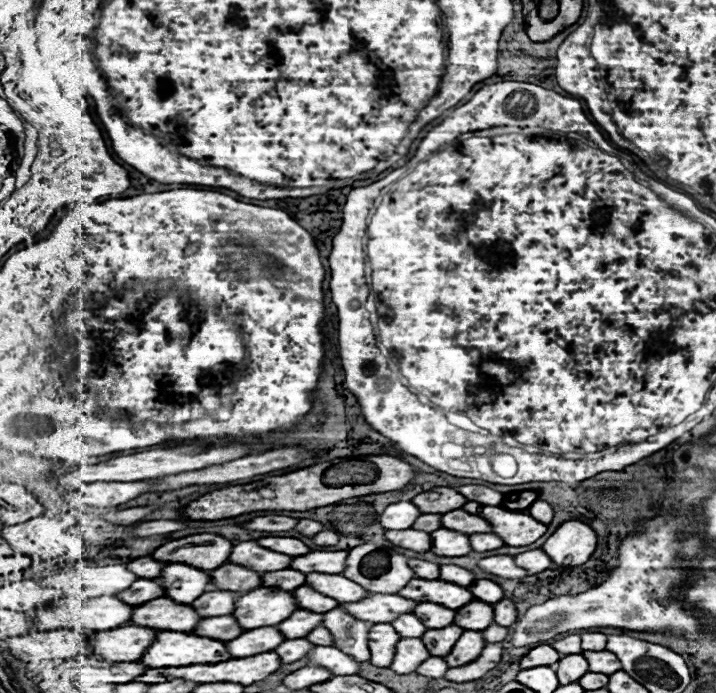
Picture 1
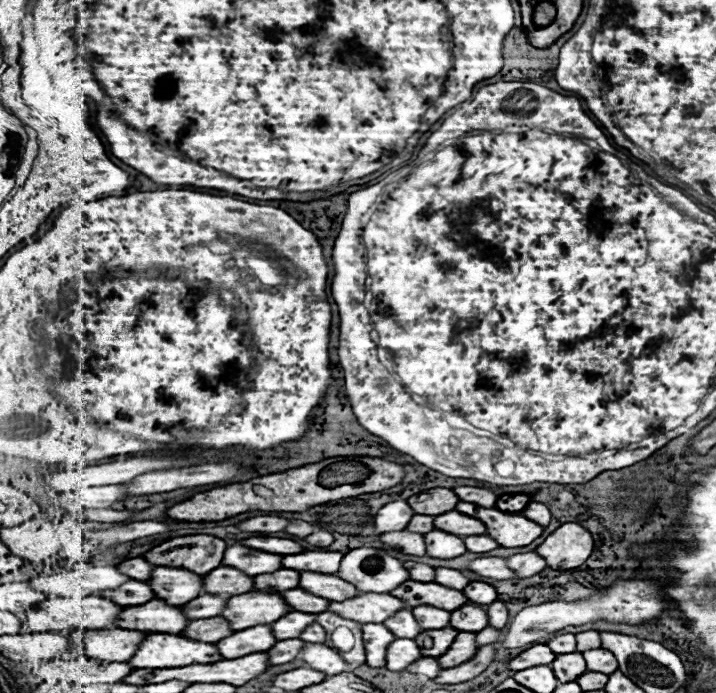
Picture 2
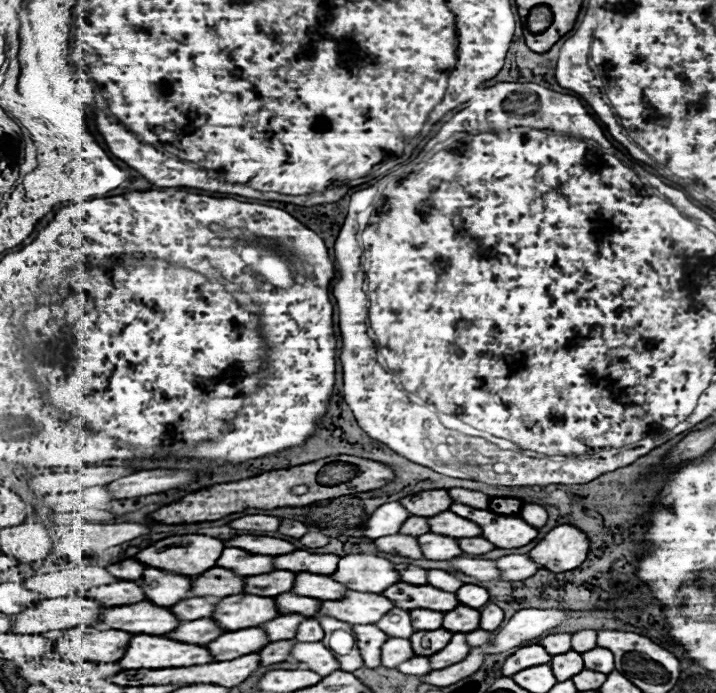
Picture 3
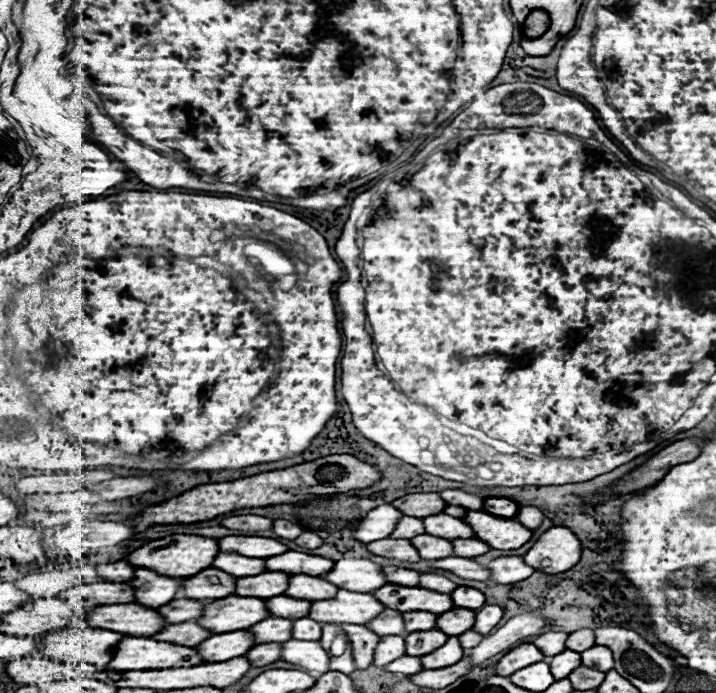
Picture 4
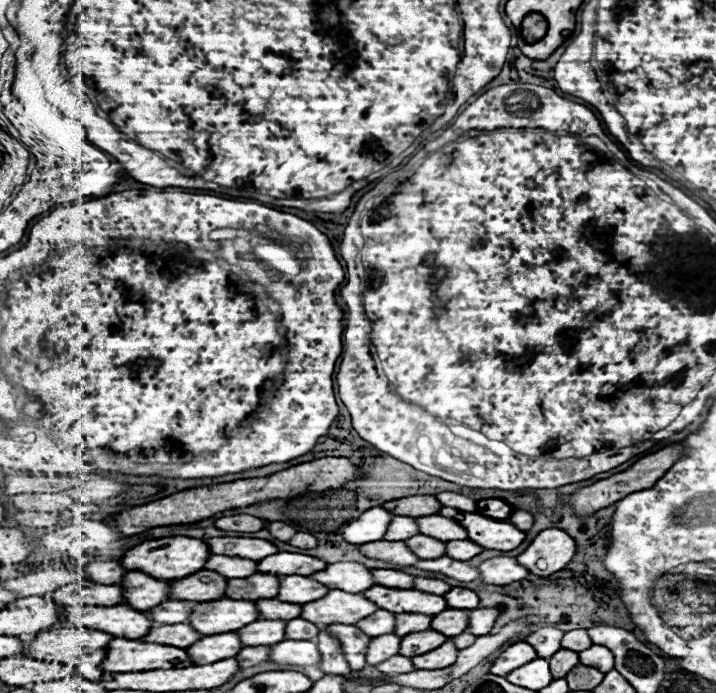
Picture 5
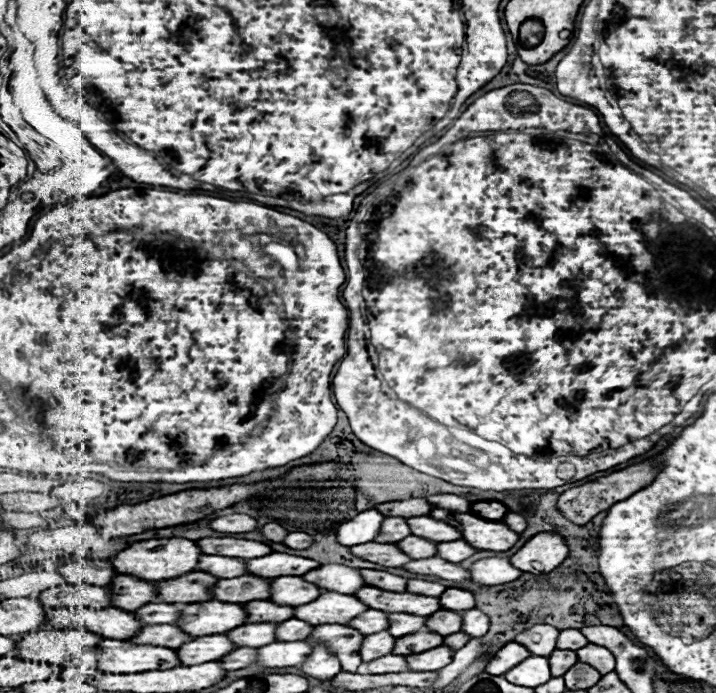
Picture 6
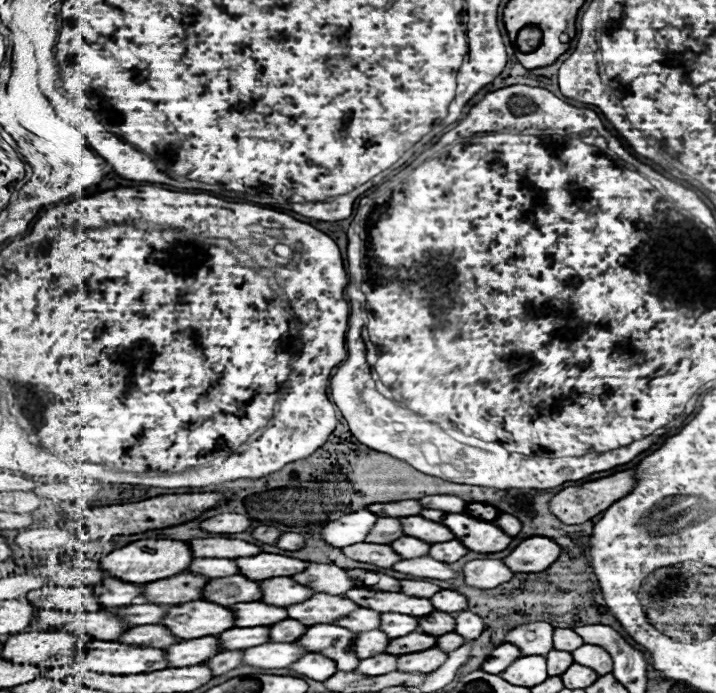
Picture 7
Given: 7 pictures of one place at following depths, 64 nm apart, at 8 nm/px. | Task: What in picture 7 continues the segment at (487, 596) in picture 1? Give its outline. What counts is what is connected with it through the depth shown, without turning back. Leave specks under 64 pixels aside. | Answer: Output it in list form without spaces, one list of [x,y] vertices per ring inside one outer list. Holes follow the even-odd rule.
[[[440,590],[436,596],[432,596],[432,604],[436,610],[440,612],[462,612],[464,608],[468,608],[468,600],[466,596],[462,596],[456,590]]]

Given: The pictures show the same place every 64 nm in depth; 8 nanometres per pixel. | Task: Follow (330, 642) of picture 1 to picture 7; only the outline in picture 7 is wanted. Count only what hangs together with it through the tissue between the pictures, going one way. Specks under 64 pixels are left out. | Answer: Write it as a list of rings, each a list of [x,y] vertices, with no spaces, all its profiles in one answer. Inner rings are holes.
[[[286,618],[278,624],[270,626],[270,641],[271,642],[294,642],[296,638],[300,638],[304,634],[304,624],[300,624],[298,620]]]

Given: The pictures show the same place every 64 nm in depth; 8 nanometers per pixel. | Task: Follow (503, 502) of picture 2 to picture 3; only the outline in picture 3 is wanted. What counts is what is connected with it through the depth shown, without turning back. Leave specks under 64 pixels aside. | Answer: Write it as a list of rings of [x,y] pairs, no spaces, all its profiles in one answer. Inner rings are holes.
[[[492,498],[492,504],[488,508],[498,514],[516,514],[522,506],[524,502],[518,498]]]

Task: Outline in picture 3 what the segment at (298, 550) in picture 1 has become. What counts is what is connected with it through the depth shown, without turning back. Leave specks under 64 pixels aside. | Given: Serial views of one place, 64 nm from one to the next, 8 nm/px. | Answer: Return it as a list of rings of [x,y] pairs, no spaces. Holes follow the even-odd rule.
[[[236,536],[226,542],[226,546],[242,548],[246,552],[258,552],[258,554],[268,554],[268,556],[278,556],[280,552],[294,552],[296,546],[280,540],[280,538],[270,538],[270,536]]]

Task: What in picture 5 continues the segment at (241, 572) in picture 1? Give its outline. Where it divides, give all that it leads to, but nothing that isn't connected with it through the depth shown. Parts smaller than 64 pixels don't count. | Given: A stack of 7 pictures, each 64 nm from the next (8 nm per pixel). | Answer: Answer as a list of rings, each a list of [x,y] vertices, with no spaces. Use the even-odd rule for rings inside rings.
[[[200,570],[180,580],[172,580],[170,600],[192,600],[192,602],[208,602],[224,598],[228,578],[220,576],[218,572]]]

